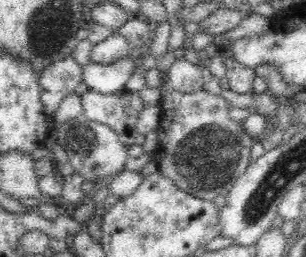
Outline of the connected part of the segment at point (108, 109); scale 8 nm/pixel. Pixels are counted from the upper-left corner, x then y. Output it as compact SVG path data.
M126 88L112 93L88 90L81 95L81 106L85 118L112 128L124 146L136 143L136 123L144 107L138 92Z

